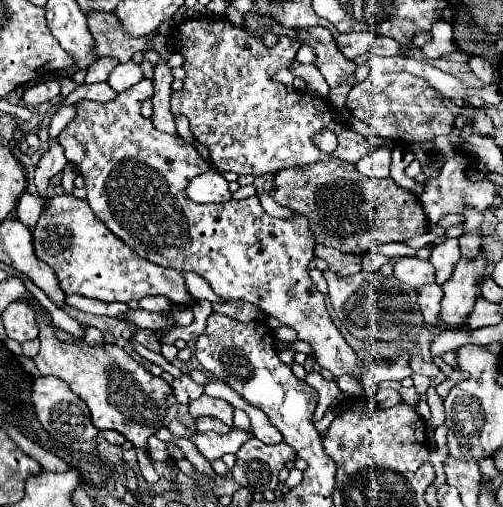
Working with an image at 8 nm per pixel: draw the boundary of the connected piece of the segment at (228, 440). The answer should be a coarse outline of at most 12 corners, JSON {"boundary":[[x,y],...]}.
{"boundary":[[181,419],[167,427],[189,439],[207,461],[237,453],[251,439],[243,429],[229,435],[189,429]]}

